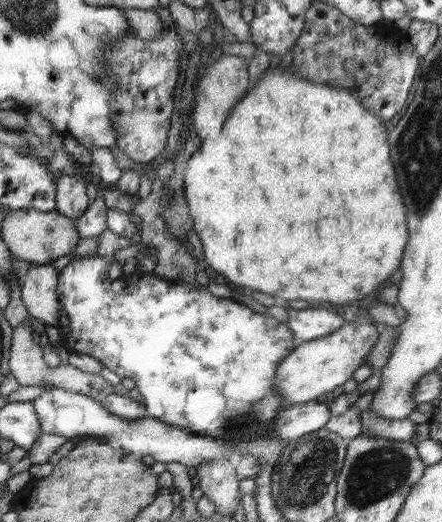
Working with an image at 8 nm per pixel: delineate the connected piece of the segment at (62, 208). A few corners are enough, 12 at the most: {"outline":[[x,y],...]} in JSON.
{"outline":[[57,173],[58,213],[76,220],[91,205],[87,173]]}

